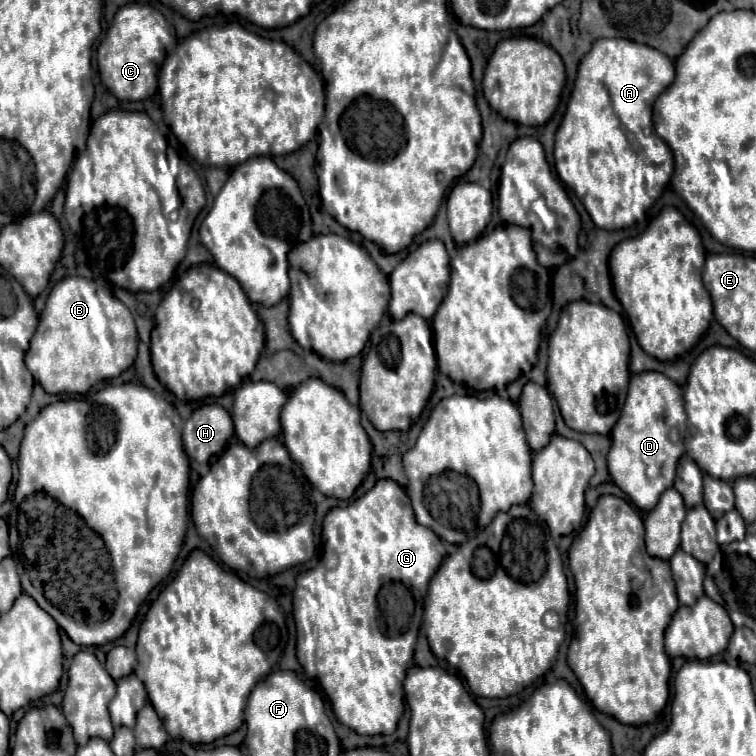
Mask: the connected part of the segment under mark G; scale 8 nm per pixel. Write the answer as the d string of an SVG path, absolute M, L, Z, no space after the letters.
M377 480L377 484L355 502L333 508L322 526L323 551L318 565L299 574L293 590L293 616L297 627L296 654L309 678L317 678L331 700L333 712L341 724L357 734L393 734L403 714L403 680L413 660L417 630L401 636L383 636L377 626L377 592L383 582L403 582L417 602L427 596L431 576L437 572L445 546L441 538L427 526L419 526L409 496L393 480Z

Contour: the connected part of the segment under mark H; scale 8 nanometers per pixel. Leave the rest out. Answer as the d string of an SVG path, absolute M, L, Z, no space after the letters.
M205 404L197 408L183 426L185 452L197 462L207 462L219 450L223 452L231 436L231 416L217 404Z

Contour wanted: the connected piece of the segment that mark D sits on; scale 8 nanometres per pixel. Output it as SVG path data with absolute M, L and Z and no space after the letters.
M641 372L631 376L627 402L611 432L607 464L613 482L639 510L647 512L655 508L663 490L673 486L677 460L684 454L685 426L687 414L683 408L683 390L677 382L661 372Z

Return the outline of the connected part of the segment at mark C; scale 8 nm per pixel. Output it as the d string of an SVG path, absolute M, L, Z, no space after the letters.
M131 3L117 10L107 36L97 48L97 64L103 84L119 100L137 102L157 92L157 74L167 54L161 38L169 38L169 24L153 6Z

